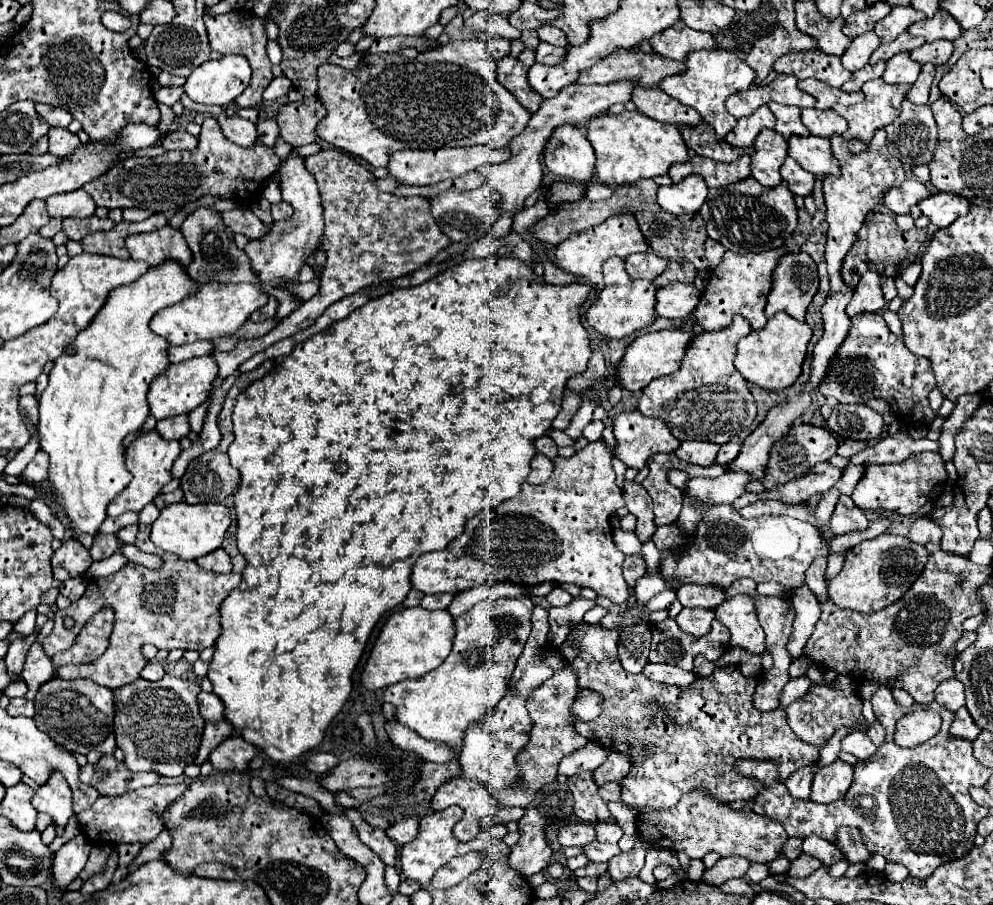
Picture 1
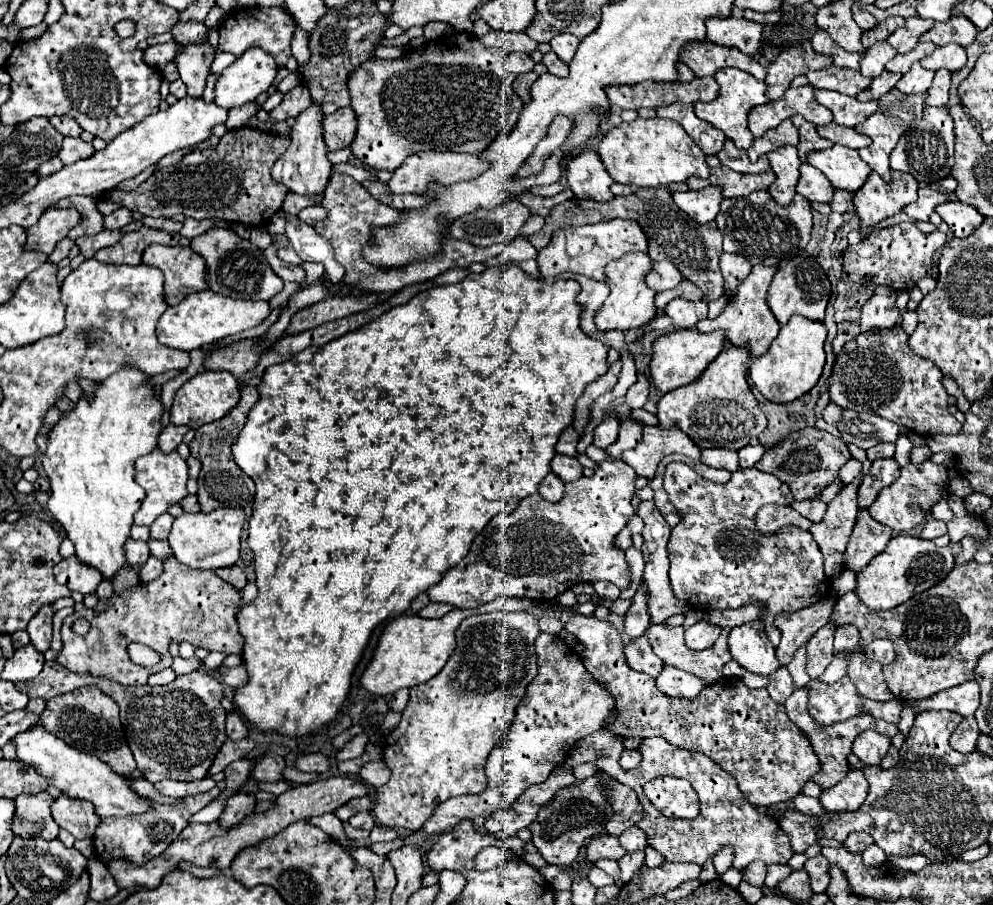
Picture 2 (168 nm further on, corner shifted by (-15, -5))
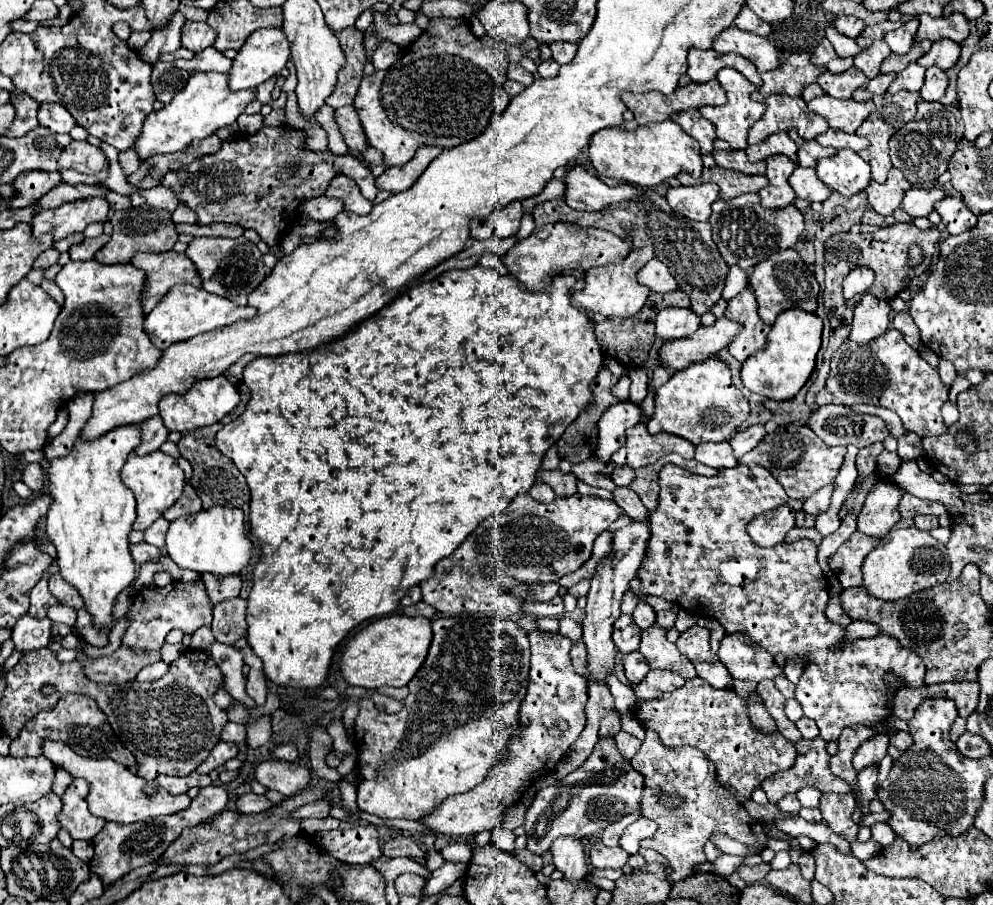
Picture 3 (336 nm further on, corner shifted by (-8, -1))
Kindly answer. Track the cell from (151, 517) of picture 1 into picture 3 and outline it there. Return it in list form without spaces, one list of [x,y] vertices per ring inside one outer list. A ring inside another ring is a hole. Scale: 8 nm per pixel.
[[[158,518],[158,520],[144,532],[146,542],[152,544],[152,546],[156,546],[156,548],[164,548],[164,538],[166,538],[168,524],[170,524],[170,522],[166,522],[164,518]]]

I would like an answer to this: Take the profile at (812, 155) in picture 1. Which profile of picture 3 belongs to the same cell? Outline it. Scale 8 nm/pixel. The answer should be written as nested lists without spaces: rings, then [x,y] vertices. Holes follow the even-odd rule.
[[[838,150],[834,158],[822,158],[816,166],[818,178],[832,190],[854,196],[870,184],[870,166],[854,150]]]

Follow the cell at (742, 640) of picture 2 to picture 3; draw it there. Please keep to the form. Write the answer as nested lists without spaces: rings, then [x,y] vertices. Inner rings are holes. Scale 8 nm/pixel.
[[[744,634],[724,636],[718,658],[736,680],[752,680],[758,684],[762,680],[774,680],[782,674],[782,668],[776,666],[772,654],[760,650],[760,646],[750,642]]]

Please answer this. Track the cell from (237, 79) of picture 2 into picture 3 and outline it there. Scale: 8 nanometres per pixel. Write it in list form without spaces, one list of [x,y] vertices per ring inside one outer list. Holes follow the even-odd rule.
[[[264,28],[248,36],[248,42],[238,50],[230,70],[230,88],[256,88],[276,76],[290,58],[290,40],[282,28]]]

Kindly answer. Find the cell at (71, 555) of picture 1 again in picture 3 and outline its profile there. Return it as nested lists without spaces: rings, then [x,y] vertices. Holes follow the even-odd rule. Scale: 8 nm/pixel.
[[[54,574],[54,576],[50,578],[50,594],[52,594],[62,606],[70,606],[70,608],[74,608],[74,610],[80,610],[80,608],[84,606],[84,602],[82,602],[80,594],[76,592],[76,588],[70,586],[68,582],[64,582],[60,574]]]

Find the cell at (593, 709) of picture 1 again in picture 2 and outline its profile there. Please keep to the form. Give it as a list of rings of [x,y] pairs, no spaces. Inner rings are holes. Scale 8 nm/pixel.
[[[539,634],[537,642],[537,676],[533,678],[533,682],[527,686],[527,694],[523,696],[523,702],[519,702],[517,706],[517,714],[515,720],[509,728],[509,732],[497,742],[497,746],[491,750],[487,764],[485,764],[485,774],[489,780],[489,786],[485,788],[485,792],[481,794],[469,794],[469,796],[455,796],[443,804],[439,804],[433,812],[433,816],[423,824],[423,830],[427,834],[439,834],[439,832],[447,832],[451,830],[455,824],[459,824],[461,820],[469,818],[487,818],[497,810],[507,810],[511,808],[511,804],[523,794],[525,788],[533,786],[533,784],[541,784],[547,780],[547,776],[567,760],[571,748],[575,746],[575,742],[583,740],[585,736],[597,732],[603,728],[603,722],[607,720],[607,714],[611,714],[611,710],[615,710],[615,698],[601,686],[597,684],[591,674],[587,674],[583,662],[579,660],[579,656],[563,644],[561,638],[553,636],[553,634]]]

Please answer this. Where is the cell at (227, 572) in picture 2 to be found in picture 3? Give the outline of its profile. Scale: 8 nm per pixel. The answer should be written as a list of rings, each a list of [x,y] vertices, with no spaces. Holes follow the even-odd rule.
[[[204,574],[202,580],[204,580],[204,586],[208,590],[208,598],[210,598],[212,604],[236,598],[240,594],[240,588],[242,588],[240,576],[212,576],[212,574]]]

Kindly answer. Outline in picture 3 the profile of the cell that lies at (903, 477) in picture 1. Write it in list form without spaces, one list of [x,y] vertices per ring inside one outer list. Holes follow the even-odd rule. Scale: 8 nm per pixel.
[[[878,482],[868,494],[862,512],[858,514],[858,530],[874,538],[884,538],[900,520],[898,504],[902,488],[894,482]]]

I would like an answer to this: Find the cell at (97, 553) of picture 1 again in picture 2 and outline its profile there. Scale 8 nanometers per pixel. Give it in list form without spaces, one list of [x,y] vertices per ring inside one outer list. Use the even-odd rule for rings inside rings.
[[[129,538],[129,540],[125,542],[125,556],[127,556],[127,564],[133,566],[133,568],[137,568],[137,566],[143,566],[143,564],[147,562],[147,558],[149,558],[149,548],[147,548],[145,542]]]

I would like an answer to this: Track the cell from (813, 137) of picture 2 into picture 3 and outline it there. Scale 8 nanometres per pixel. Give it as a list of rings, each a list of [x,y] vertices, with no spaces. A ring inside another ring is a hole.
[[[790,130],[788,136],[790,136],[790,138],[796,142],[796,146],[798,146],[798,166],[816,168],[816,162],[818,162],[820,158],[836,156],[836,150],[824,148],[824,146],[820,146],[816,140],[804,142],[804,138],[800,138],[800,136],[796,134],[796,130]]]

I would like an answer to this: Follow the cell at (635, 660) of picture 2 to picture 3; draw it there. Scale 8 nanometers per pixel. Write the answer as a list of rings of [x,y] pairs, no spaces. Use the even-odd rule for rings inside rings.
[[[640,652],[626,654],[624,660],[622,660],[622,664],[624,664],[624,670],[626,670],[626,678],[630,680],[632,686],[640,684],[642,678],[644,678],[644,676],[648,674],[648,670],[650,670],[648,664],[646,664],[646,660],[644,660],[644,656],[642,656]]]

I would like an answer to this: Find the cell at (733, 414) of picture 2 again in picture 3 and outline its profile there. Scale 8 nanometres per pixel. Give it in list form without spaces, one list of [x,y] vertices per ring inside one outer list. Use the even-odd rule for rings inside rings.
[[[708,358],[702,364],[692,364],[682,372],[674,372],[672,378],[658,388],[656,410],[646,426],[650,434],[668,432],[690,440],[692,444],[720,442],[732,436],[748,414],[748,400],[732,384],[730,368],[718,358]]]

